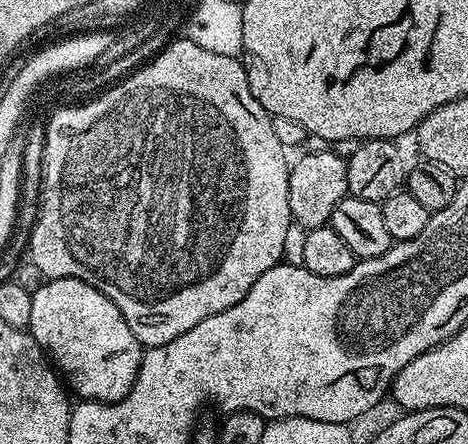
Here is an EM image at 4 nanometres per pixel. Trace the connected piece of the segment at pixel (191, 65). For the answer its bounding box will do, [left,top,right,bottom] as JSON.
[27,37,291,349]

